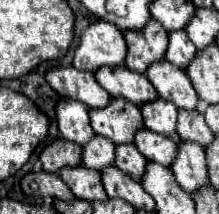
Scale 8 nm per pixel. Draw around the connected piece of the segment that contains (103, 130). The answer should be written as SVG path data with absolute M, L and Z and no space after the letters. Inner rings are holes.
M109 99L109 107L89 109L89 123L97 135L119 145L133 143L135 131L143 127L143 117L133 103L127 103L125 99Z

